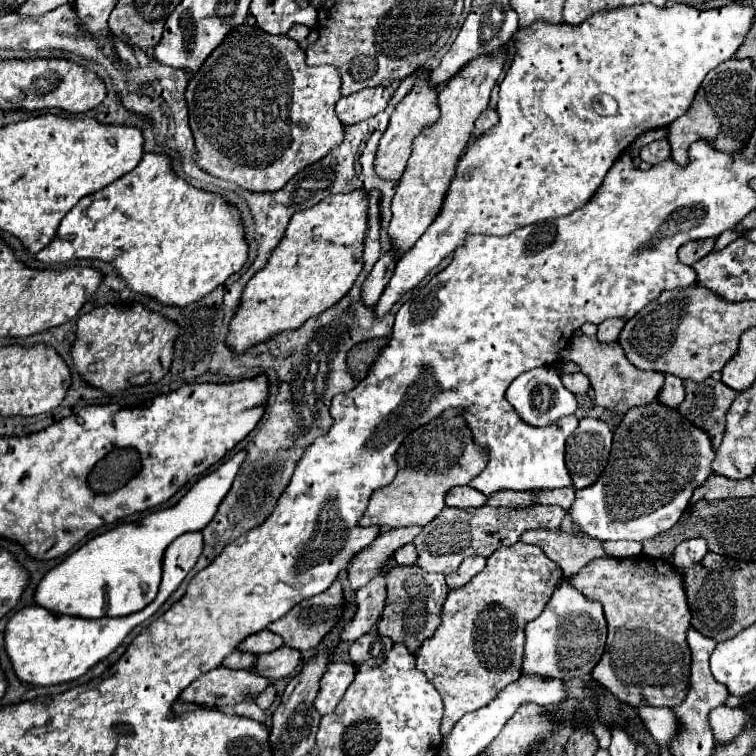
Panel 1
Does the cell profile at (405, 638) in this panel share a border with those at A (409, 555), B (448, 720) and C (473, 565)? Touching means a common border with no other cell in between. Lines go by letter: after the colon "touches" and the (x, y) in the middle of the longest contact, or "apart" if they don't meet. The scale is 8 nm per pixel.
A: touches (405, 565)
B: touches (439, 623)
C: touches (446, 582)

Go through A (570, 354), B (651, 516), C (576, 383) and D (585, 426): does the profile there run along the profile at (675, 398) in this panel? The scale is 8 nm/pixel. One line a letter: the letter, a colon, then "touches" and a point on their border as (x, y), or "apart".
A: touches (661, 386)
B: touches (666, 404)
C: apart
D: apart

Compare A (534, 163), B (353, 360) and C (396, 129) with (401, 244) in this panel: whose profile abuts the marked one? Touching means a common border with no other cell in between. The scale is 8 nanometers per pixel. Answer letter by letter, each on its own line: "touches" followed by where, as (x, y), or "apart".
A: touches (442, 200)
B: apart
C: touches (422, 130)

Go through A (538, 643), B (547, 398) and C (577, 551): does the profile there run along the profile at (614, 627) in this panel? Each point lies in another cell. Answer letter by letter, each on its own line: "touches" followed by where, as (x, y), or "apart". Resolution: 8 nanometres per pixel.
A: touches (603, 612)
B: apart
C: touches (587, 565)

